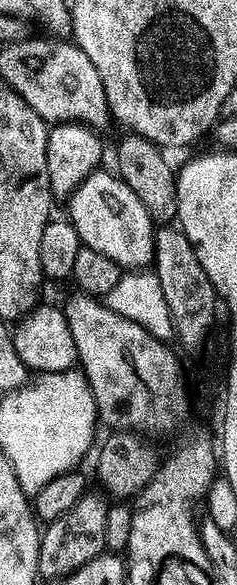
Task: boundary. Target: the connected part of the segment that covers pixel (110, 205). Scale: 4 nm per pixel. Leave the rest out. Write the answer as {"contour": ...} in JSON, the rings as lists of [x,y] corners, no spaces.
{"contour":[[[97,170],[69,197],[69,219],[79,235],[80,245],[113,258],[124,270],[147,270],[155,263],[156,223],[141,206],[141,198],[129,190],[114,171]]]}

